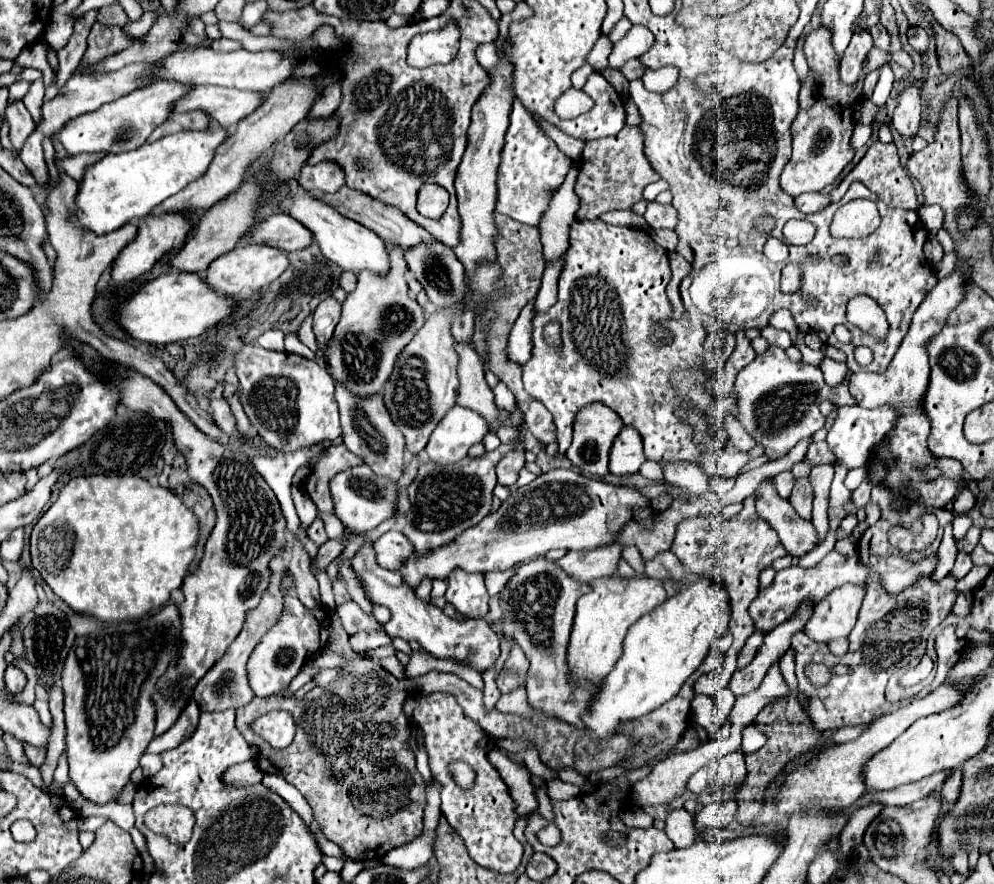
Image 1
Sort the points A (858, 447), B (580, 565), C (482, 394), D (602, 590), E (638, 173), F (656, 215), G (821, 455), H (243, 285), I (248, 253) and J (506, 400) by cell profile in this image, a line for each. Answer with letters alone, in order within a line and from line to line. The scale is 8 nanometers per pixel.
A
B
C
D
E
F
G
H I
J

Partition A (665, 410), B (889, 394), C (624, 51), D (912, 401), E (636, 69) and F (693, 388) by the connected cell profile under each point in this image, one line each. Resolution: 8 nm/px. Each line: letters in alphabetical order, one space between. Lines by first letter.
A F
B D
C
E

